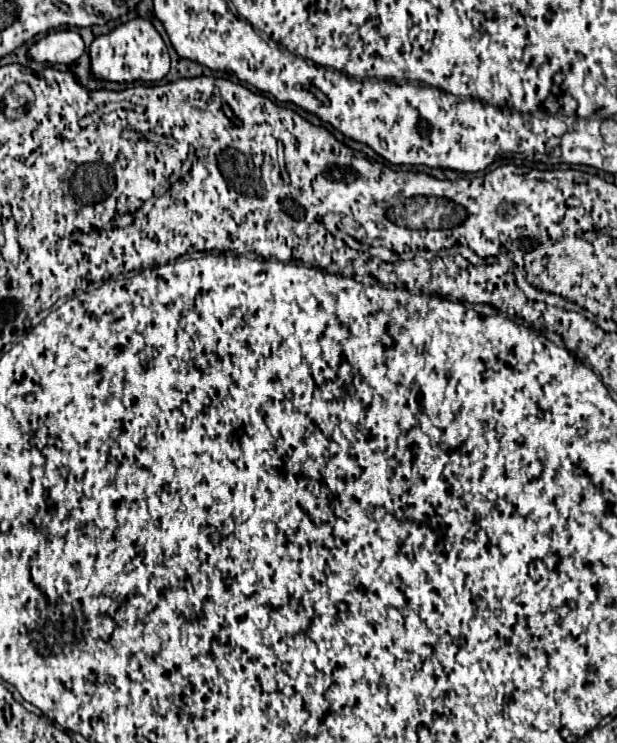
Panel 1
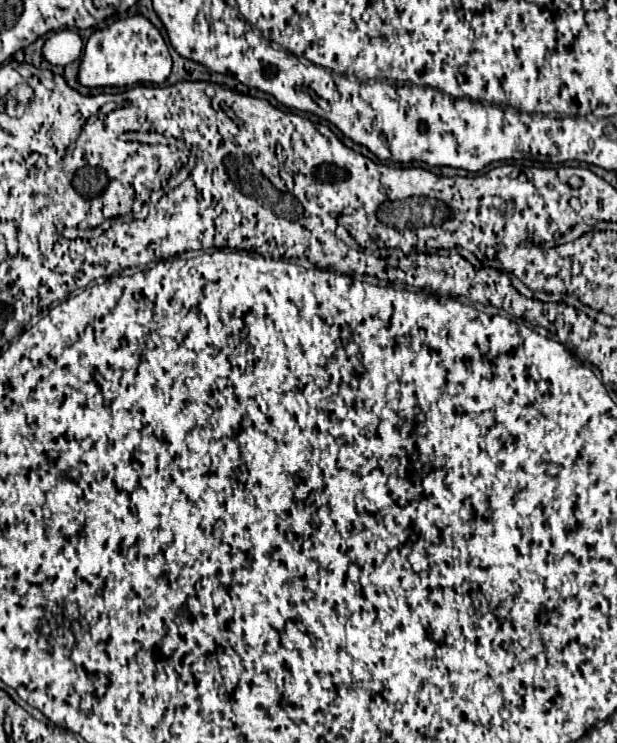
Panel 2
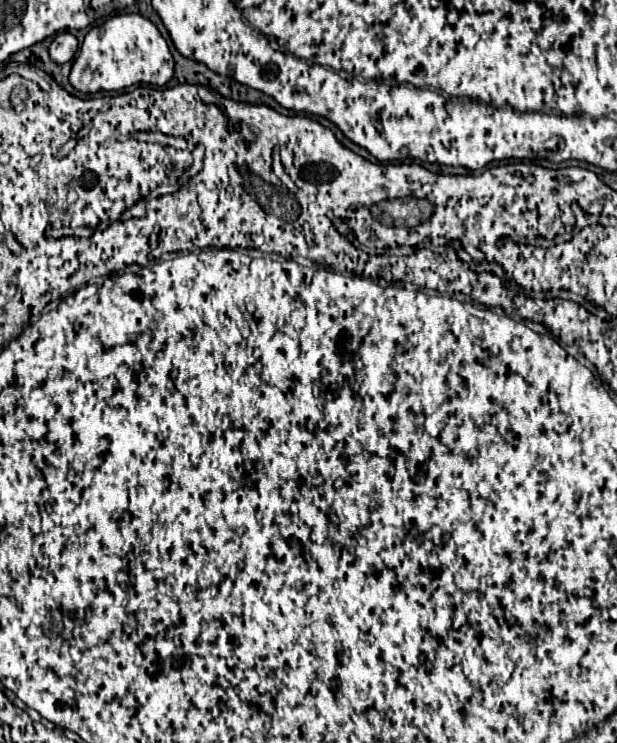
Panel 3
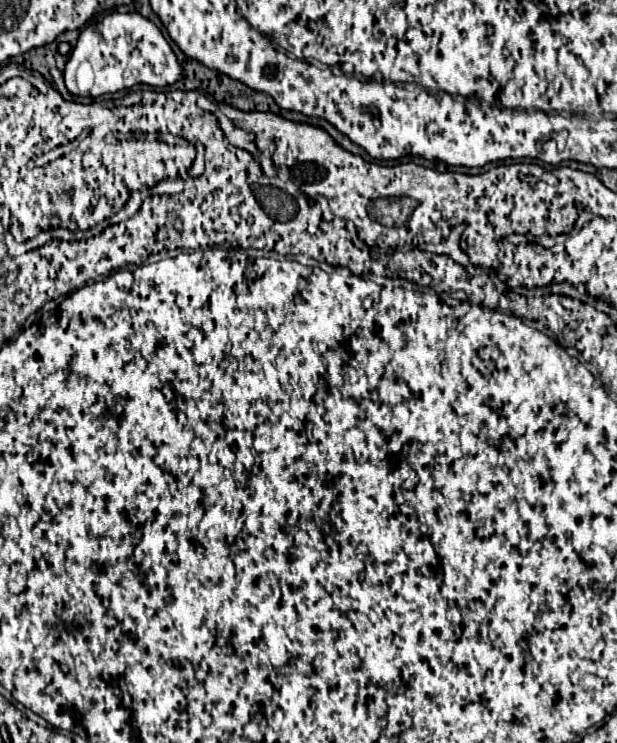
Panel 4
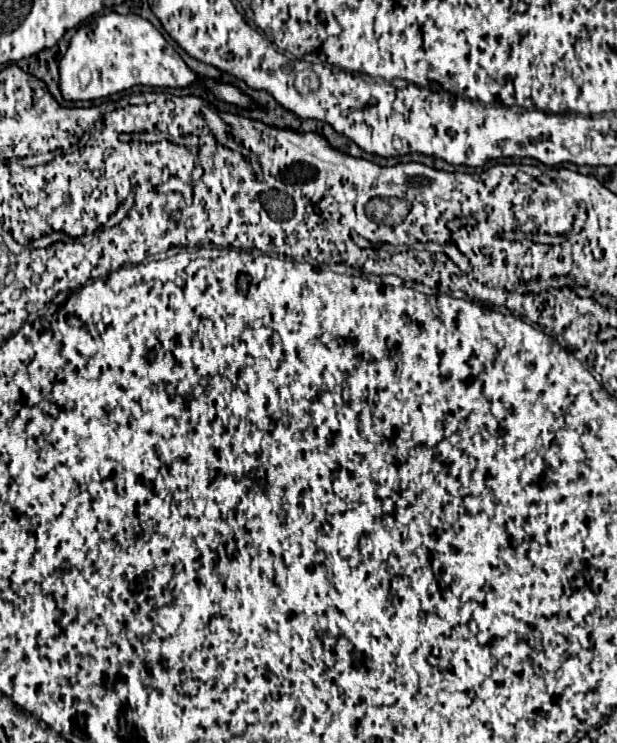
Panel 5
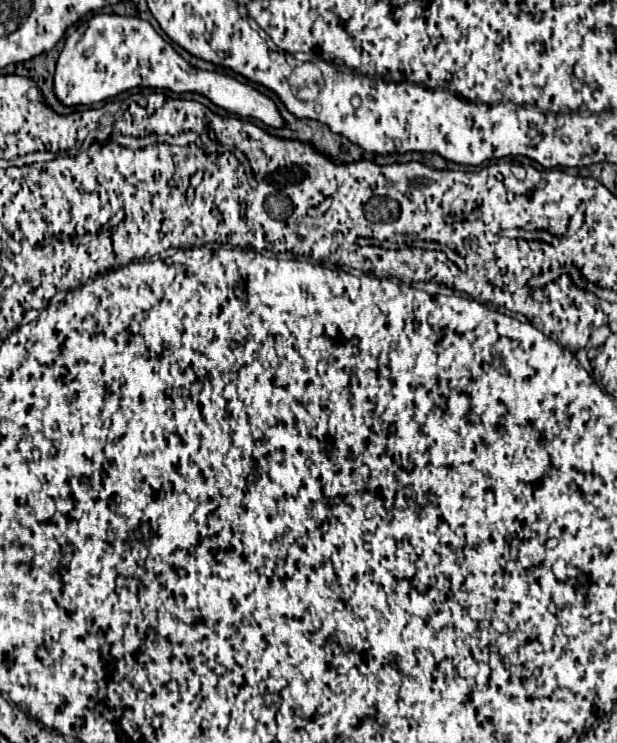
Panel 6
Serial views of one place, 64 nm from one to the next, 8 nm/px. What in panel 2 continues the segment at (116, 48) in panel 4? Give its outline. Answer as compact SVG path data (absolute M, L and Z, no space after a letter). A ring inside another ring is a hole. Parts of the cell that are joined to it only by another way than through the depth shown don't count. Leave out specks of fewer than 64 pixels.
M142 15L118 19L102 30L94 30L84 46L78 82L86 88L104 86L132 86L136 82L162 84L172 70L172 58L168 46L158 28Z

